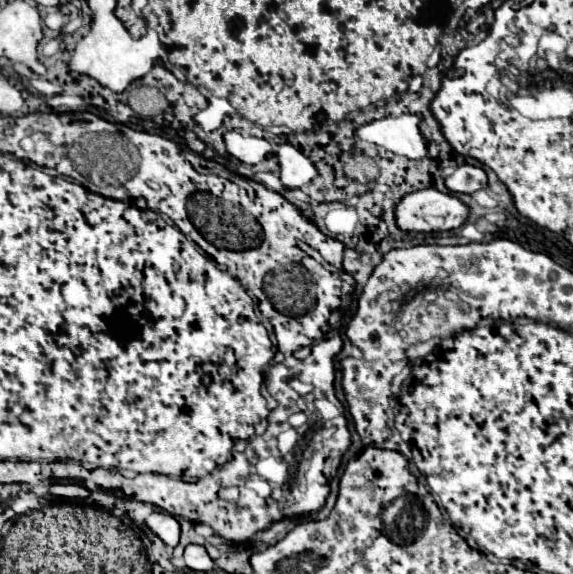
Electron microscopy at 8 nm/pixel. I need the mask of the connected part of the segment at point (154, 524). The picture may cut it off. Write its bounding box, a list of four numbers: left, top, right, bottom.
[143,513,179,547]

